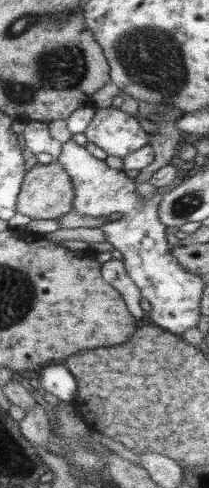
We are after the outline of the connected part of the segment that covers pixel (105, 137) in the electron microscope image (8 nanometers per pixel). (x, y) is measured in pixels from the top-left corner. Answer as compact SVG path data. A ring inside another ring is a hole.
M118 107L94 110L93 120L86 127L83 135L87 142L96 145L107 156L118 157L121 160L149 143L149 135L137 124L137 117L126 114Z

